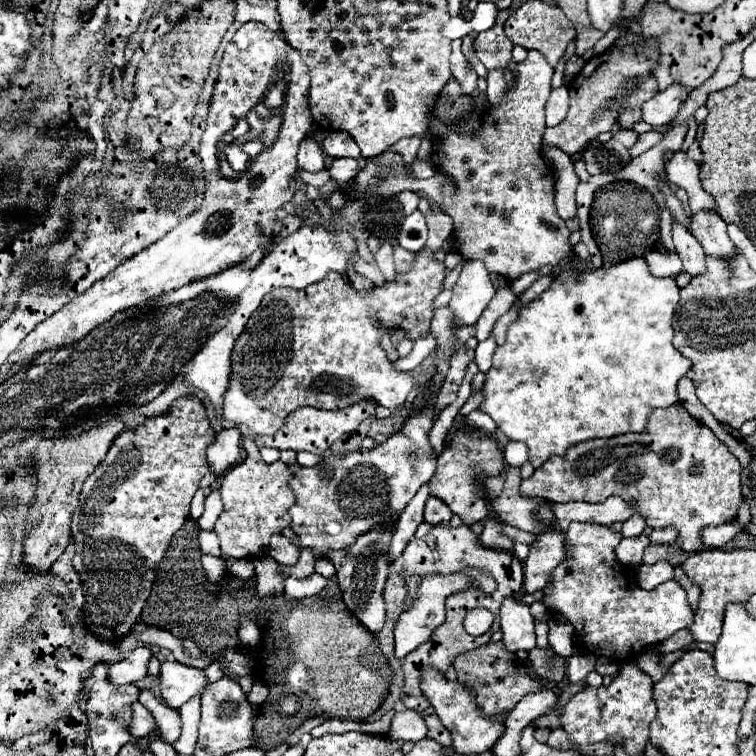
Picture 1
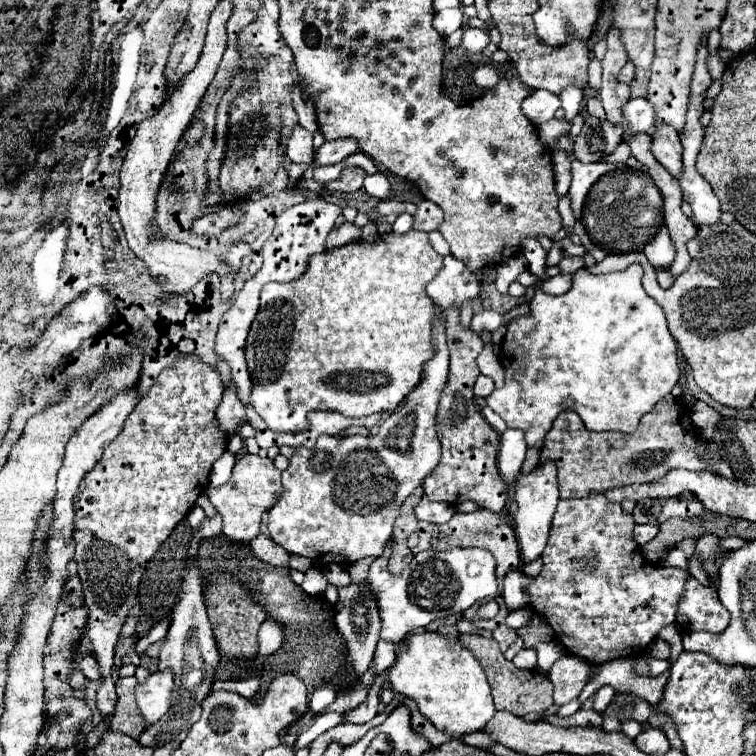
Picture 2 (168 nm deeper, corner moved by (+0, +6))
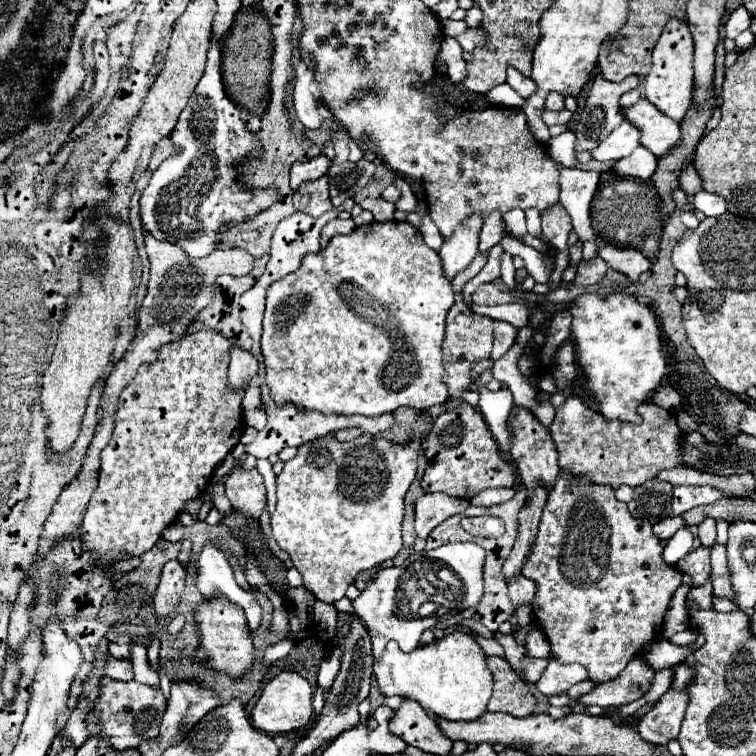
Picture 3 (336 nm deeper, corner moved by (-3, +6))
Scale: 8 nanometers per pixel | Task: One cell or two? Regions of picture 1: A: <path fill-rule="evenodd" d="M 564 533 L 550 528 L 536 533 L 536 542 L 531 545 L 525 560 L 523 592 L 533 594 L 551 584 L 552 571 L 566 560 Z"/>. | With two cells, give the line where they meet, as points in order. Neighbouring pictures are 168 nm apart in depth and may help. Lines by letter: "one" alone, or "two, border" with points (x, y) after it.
A: one

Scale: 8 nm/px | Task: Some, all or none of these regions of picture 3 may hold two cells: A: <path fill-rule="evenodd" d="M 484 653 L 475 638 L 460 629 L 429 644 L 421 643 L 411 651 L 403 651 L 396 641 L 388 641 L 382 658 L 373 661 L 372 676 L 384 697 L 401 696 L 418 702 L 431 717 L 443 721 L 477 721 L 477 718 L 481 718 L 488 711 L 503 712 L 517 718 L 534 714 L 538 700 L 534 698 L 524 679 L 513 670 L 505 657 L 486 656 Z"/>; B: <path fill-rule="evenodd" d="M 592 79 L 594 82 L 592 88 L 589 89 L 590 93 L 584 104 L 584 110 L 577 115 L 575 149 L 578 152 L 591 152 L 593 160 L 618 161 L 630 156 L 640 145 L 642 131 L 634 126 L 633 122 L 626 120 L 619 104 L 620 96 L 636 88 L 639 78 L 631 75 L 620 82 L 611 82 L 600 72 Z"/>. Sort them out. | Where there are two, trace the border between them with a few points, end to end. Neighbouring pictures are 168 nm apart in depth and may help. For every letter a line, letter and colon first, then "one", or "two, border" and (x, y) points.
A: two, border (487, 656), (485, 664), (492, 675), (492, 690), (486, 707), (489, 710)
B: two, border (625, 120), (607, 136), (590, 151)

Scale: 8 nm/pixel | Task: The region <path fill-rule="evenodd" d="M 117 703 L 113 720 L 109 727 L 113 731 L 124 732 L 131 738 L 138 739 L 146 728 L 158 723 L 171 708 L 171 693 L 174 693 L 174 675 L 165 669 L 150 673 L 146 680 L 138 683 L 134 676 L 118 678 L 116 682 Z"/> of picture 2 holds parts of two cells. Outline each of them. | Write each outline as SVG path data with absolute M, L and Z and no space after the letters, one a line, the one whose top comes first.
M168 669L150 673L145 681L136 684L137 709L146 728L158 723L171 708L171 693L174 693L174 675Z
M134 676L118 678L116 682L117 703L113 720L109 727L113 731L124 732L131 738L138 739L146 729L143 717L137 709L134 689L138 681Z

